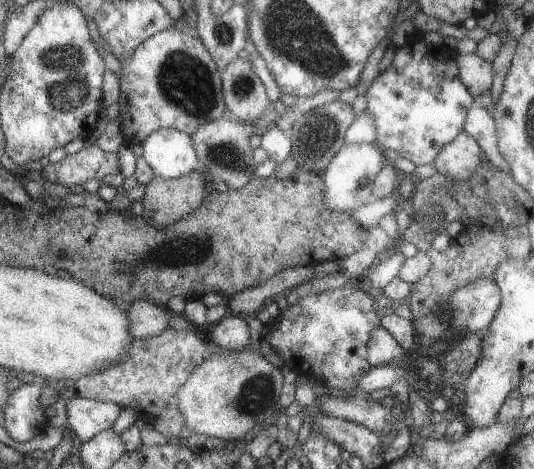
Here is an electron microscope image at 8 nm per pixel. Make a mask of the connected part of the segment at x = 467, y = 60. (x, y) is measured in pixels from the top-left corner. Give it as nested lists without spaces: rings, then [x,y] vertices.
[[[459,52],[452,57],[452,61],[458,67],[458,79],[471,96],[489,91],[492,79],[490,62],[480,59],[475,53]]]

